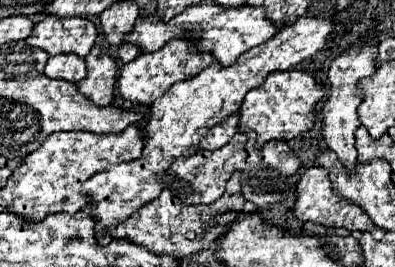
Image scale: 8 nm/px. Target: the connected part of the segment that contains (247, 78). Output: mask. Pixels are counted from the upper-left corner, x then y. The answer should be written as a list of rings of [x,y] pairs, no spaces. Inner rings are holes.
[[[297,18],[297,22],[281,26],[267,42],[241,54],[233,64],[223,66],[215,60],[195,78],[177,82],[151,106],[151,116],[145,126],[143,156],[133,162],[121,162],[109,170],[97,172],[97,176],[83,184],[83,192],[89,198],[89,204],[84,208],[85,214],[101,219],[107,226],[111,224],[111,219],[127,219],[143,205],[157,198],[161,190],[167,188],[165,172],[175,160],[195,154],[199,150],[199,140],[215,124],[237,112],[245,94],[251,88],[257,88],[267,74],[277,70],[291,70],[305,58],[315,56],[327,44],[327,36],[333,32],[333,28],[335,22],[331,18]],[[99,206],[101,210],[97,210]]]

